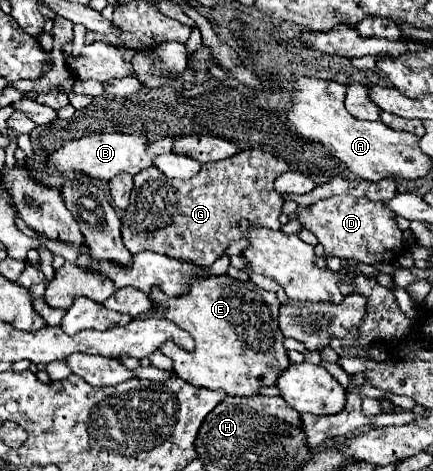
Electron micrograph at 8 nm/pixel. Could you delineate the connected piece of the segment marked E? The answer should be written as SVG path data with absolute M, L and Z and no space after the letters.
M207 275L207 277L195 277L195 281L189 285L189 291L179 297L167 297L161 289L151 289L149 291L149 301L155 303L161 311L163 317L177 323L181 329L185 329L193 341L195 349L185 351L181 349L175 341L165 341L159 351L173 359L173 371L177 377L197 385L197 387L207 387L207 389L223 389L227 395L243 395L251 397L257 393L259 387L263 385L275 385L277 373L289 365L289 359L285 355L283 347L283 333L279 331L279 299L275 293L261 289L253 281L239 281L229 275Z

